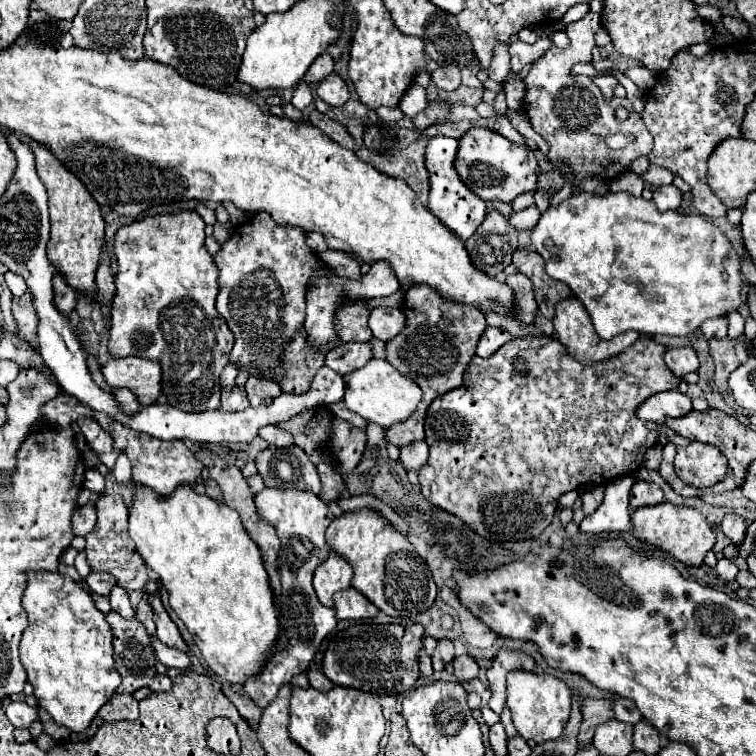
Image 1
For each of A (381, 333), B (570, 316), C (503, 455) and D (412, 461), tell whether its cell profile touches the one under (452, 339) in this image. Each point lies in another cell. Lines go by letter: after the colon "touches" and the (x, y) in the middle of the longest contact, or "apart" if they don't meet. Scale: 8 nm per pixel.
A: touches (403, 327)
B: apart
C: touches (444, 394)
D: touches (412, 442)

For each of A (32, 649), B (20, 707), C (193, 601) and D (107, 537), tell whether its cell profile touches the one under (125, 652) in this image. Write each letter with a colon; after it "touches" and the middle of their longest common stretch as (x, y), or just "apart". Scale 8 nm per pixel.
A: touches (112, 652)
B: apart
C: apart
D: apart

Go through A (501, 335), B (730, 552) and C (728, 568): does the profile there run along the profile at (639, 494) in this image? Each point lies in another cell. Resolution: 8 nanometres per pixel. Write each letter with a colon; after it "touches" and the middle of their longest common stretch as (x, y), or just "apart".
A: apart
B: apart
C: apart

